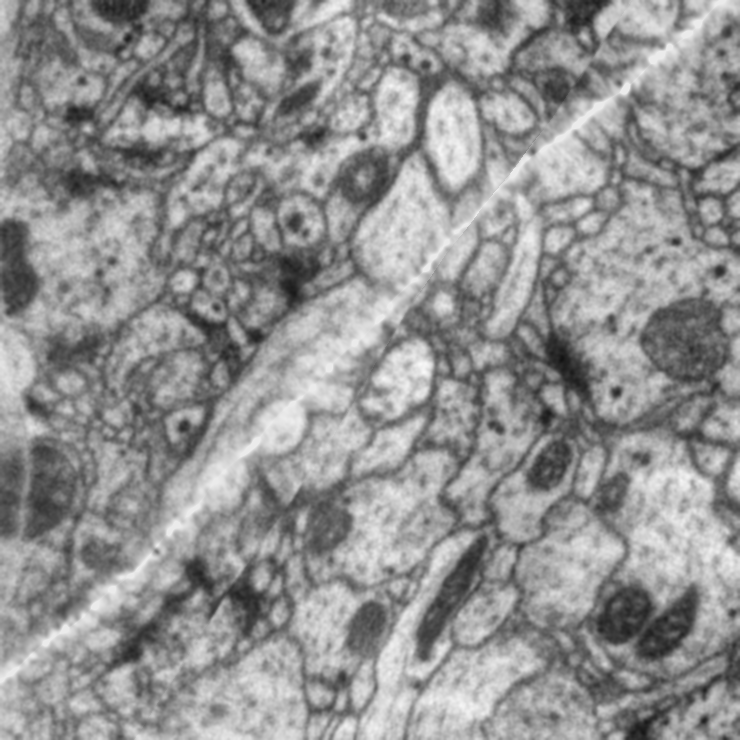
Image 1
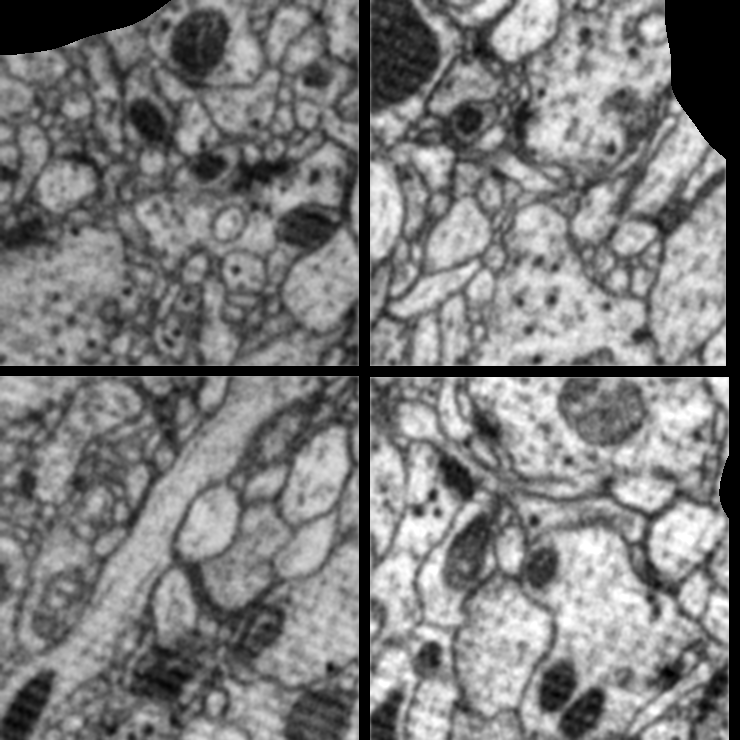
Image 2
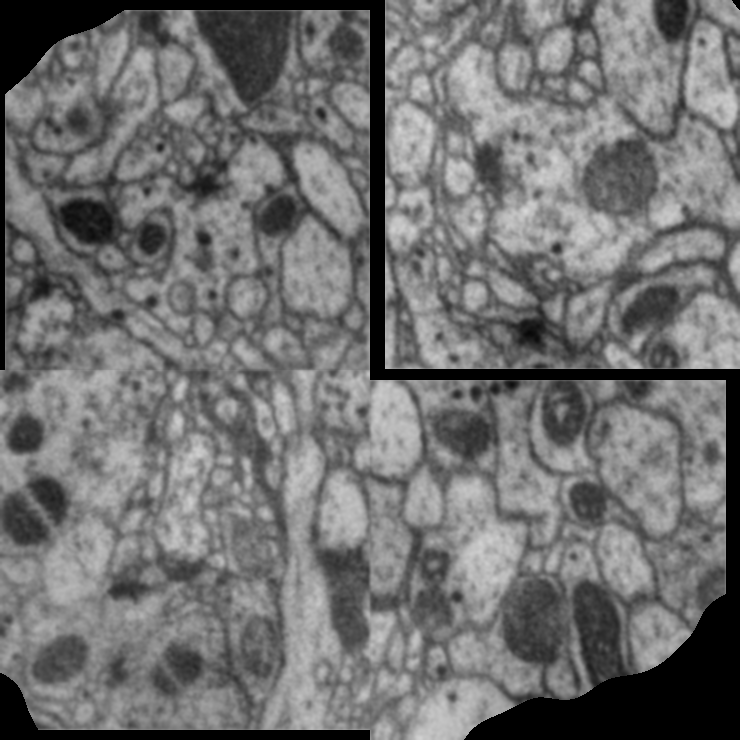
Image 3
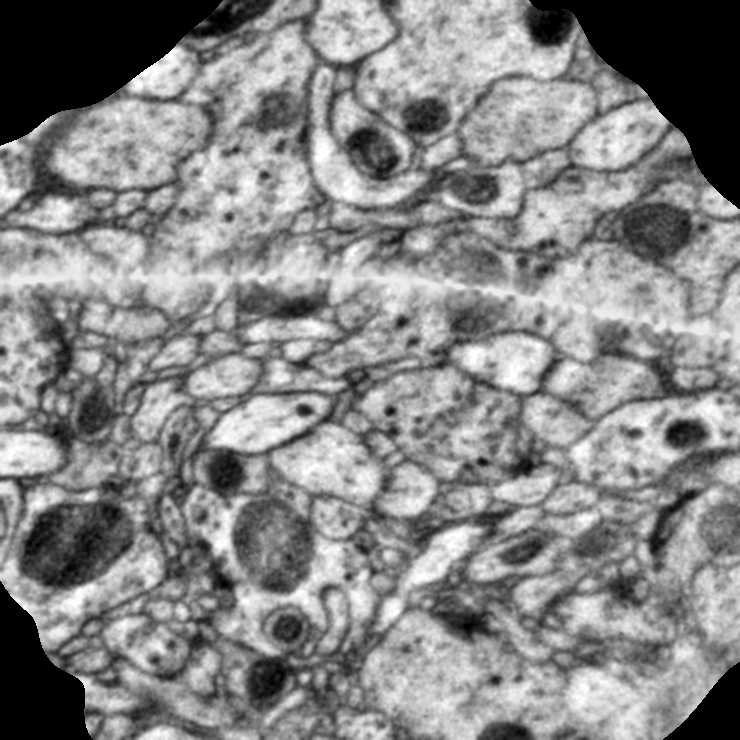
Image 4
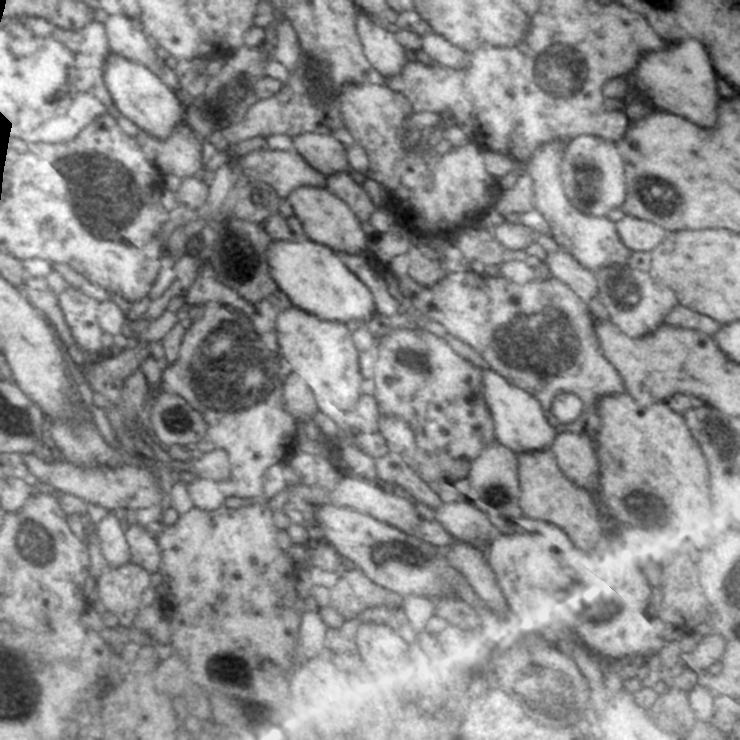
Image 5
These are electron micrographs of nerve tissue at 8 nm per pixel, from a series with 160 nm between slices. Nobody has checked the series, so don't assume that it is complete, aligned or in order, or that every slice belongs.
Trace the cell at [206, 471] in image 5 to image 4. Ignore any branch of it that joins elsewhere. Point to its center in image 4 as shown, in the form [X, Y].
[336, 605]

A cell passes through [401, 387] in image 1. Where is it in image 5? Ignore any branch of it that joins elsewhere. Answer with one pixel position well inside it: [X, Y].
[521, 421]

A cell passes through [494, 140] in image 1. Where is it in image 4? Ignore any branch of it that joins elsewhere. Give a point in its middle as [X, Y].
[146, 459]

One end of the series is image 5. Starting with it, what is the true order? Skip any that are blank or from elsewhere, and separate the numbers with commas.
5, 4, 3, 2, 1

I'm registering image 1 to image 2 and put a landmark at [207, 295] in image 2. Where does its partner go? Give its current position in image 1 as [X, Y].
[264, 255]

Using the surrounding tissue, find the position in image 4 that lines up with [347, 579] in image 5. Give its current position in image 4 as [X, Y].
[519, 600]

